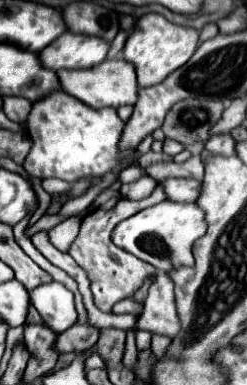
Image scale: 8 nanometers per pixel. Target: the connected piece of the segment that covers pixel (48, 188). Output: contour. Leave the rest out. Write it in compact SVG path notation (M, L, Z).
M47 178L43 180L43 188L45 188L45 192L49 192L49 194L66 192L69 191L71 187L71 183L57 178Z

